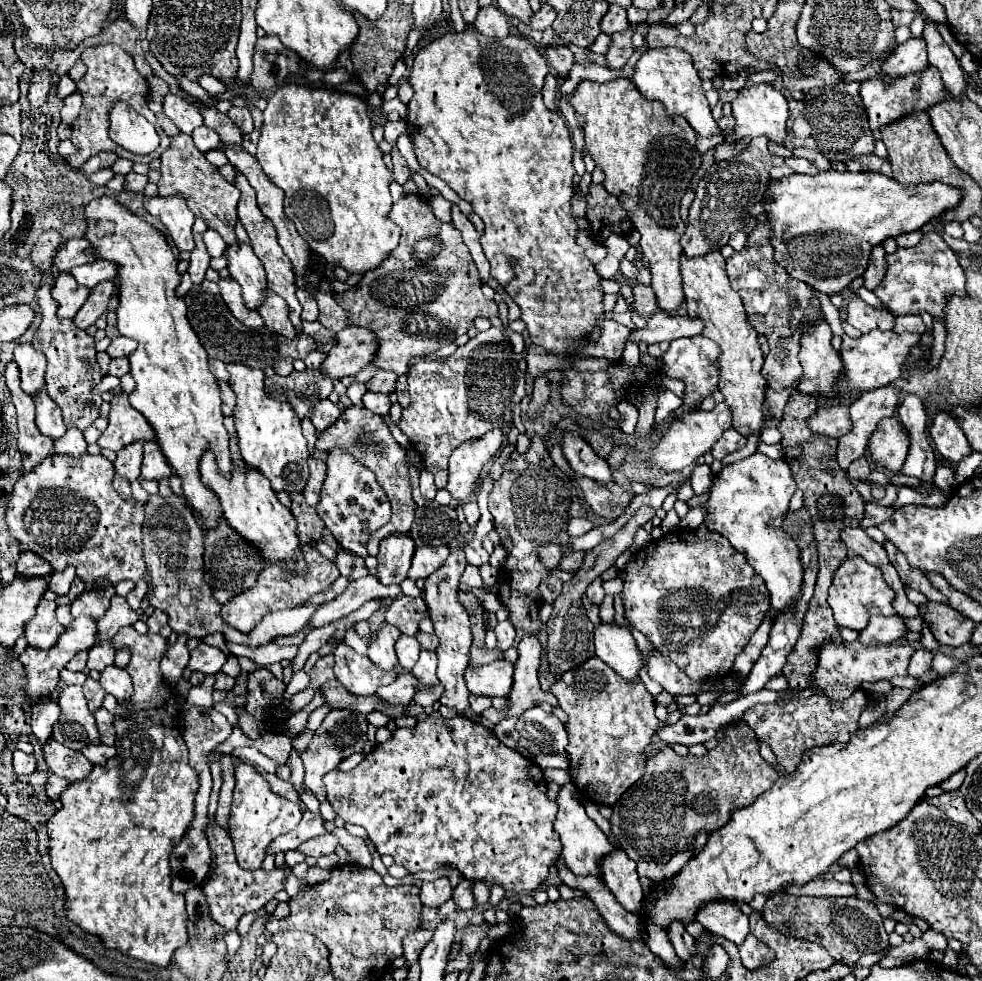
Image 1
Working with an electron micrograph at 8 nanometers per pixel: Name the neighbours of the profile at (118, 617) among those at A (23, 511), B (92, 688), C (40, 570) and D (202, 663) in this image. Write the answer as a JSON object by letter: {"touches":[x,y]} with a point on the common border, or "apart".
{"A":{"touches":[129,604]},"B":"apart","C":"apart","D":"apart"}

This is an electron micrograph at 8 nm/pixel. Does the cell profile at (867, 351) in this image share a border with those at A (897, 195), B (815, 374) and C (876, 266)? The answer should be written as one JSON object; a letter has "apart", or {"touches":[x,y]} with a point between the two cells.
{"A":{"touches":[820,291]},"B":{"touches":[828,324]},"C":"apart"}

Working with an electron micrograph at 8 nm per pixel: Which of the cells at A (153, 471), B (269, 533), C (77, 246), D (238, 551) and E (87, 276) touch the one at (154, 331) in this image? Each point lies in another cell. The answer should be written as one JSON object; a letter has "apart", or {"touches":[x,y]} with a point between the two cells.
{"A":{"touches":[164,456]},"B":{"touches":[222,474]},"C":{"touches":[89,248]},"D":{"touches":[213,526]},"E":{"touches":[110,262]}}

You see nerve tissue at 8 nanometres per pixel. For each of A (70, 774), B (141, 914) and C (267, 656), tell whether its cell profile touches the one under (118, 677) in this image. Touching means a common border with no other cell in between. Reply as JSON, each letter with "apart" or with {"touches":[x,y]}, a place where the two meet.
{"A":"apart","B":{"touches":[132,686]},"C":"apart"}

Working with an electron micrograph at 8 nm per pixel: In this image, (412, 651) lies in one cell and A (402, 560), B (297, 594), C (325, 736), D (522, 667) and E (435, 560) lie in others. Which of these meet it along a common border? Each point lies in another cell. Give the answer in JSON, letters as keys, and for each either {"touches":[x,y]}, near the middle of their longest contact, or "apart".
{"A":"apart","B":"apart","C":"apart","D":"apart","E":"apart"}

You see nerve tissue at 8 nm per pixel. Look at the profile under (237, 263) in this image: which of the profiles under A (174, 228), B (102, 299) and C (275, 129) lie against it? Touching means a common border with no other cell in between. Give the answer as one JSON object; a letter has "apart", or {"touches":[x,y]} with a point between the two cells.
{"A":"apart","B":"apart","C":"apart"}

